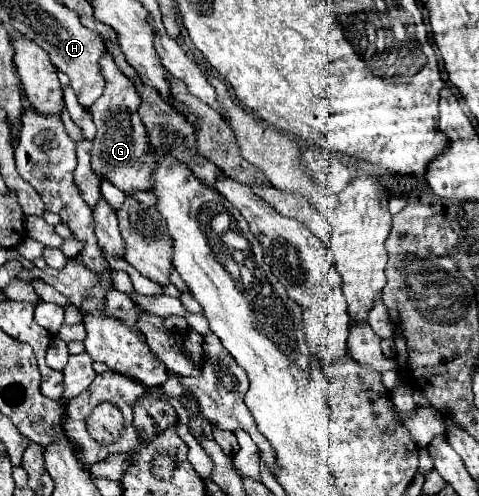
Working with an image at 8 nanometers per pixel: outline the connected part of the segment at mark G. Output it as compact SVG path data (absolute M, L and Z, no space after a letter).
M105 51L105 55L99 59L99 69L105 79L105 91L103 95L91 105L89 113L93 115L93 123L97 125L97 135L93 139L93 151L91 151L91 165L99 179L109 179L113 185L117 185L123 193L131 193L133 189L151 189L151 169L153 159L149 155L147 147L147 131L143 129L143 123L139 121L139 93L135 85L129 81L129 77L123 77L119 73L115 61L111 61L111 55Z

